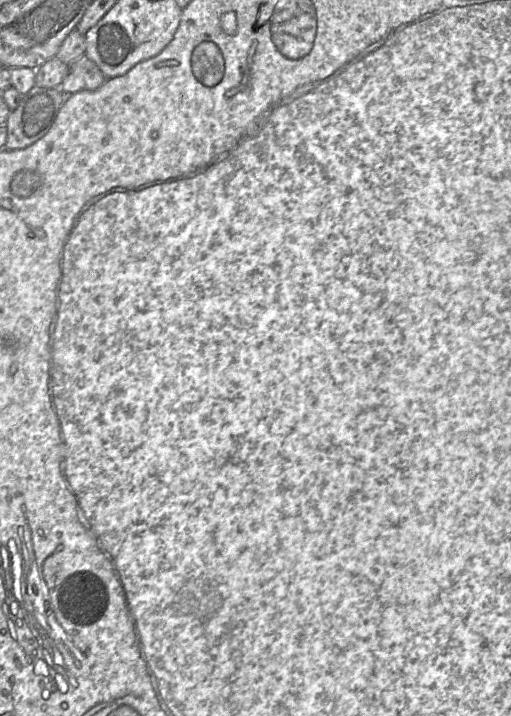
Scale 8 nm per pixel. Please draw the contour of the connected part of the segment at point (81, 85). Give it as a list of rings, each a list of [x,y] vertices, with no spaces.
[[[83,55],[68,65],[68,70],[60,89],[66,95],[82,90],[95,90],[106,79],[99,67],[86,55]]]

